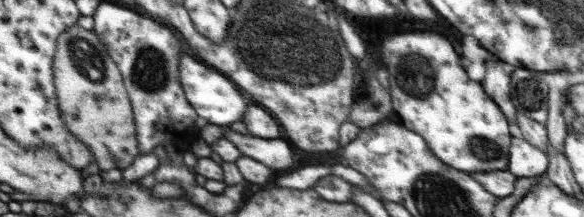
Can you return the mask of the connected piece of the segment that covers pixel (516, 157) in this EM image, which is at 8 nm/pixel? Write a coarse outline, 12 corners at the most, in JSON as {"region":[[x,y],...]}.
{"region":[[513,137],[507,170],[517,178],[546,172],[548,155]]}

